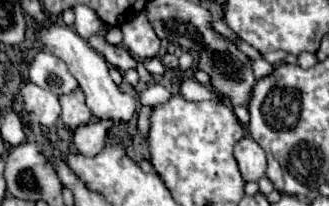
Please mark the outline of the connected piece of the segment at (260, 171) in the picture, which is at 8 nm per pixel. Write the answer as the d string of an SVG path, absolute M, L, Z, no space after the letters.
M245 136L235 144L235 160L239 164L245 182L259 180L261 176L265 176L265 168L267 168L265 152L251 136Z

